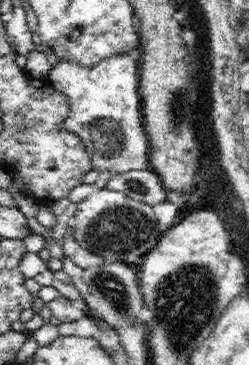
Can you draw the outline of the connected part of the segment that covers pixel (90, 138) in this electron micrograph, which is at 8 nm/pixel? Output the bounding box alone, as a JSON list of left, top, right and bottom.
[47,53,154,176]

